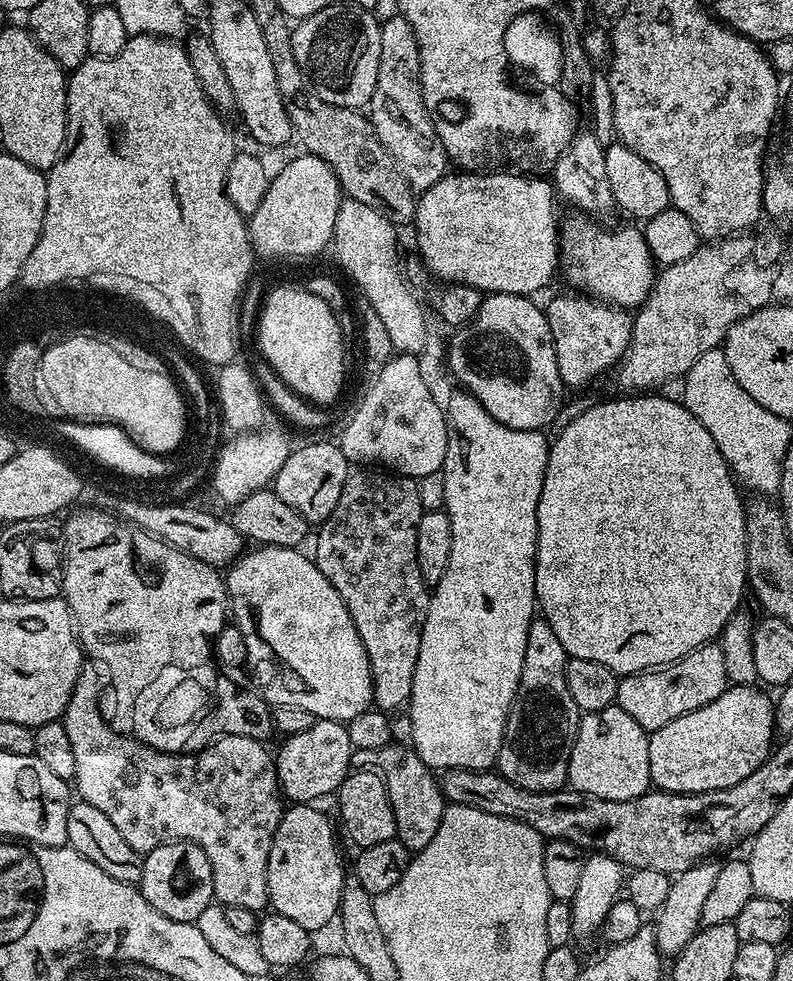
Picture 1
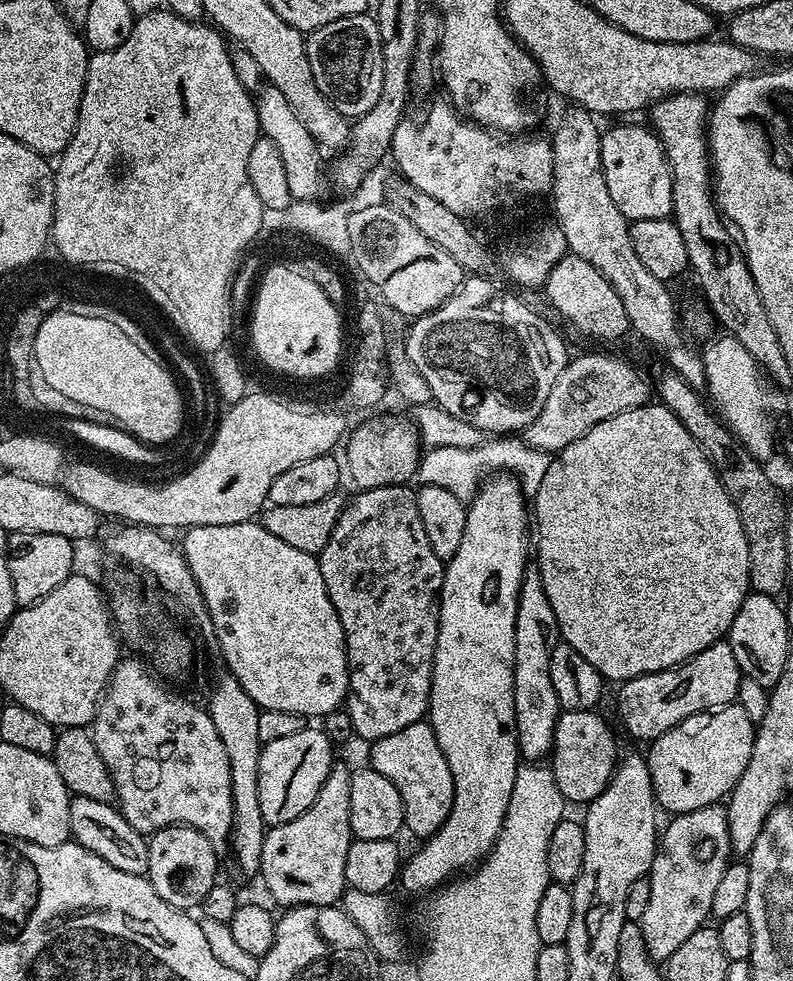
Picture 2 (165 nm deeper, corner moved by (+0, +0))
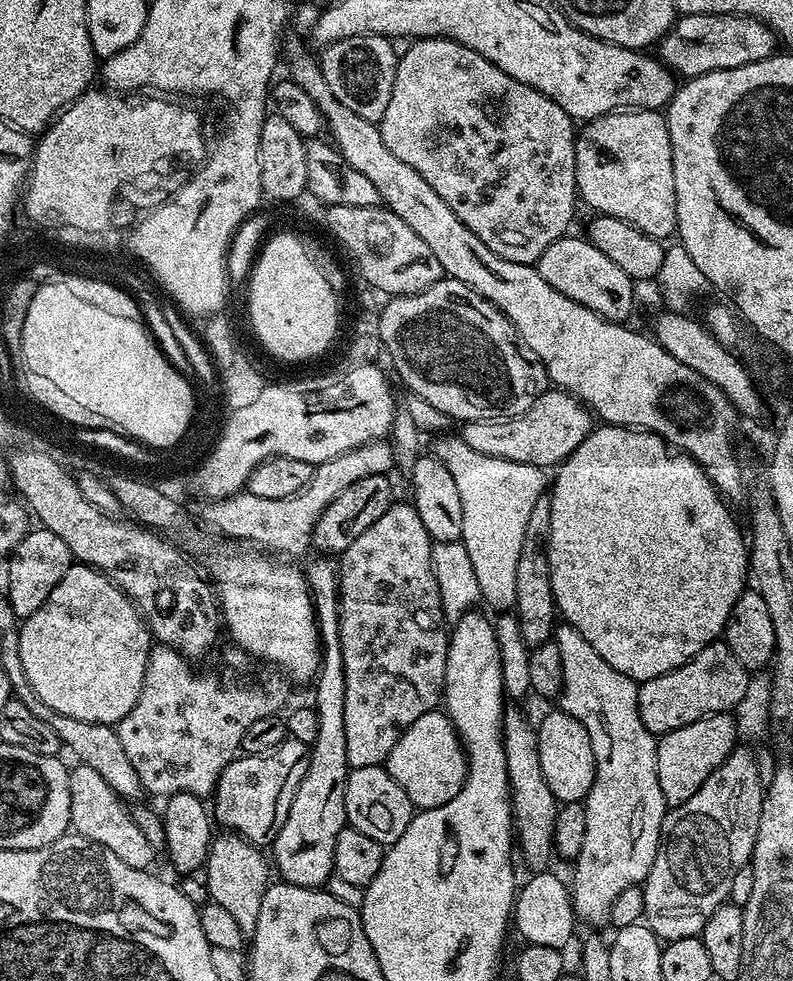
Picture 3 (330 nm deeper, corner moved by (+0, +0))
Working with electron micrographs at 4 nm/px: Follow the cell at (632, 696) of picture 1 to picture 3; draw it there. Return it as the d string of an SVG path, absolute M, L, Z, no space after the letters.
M707 644L698 650L698 654L694 654L692 660L639 685L638 714L642 714L642 726L659 738L665 732L673 732L707 716L719 712L731 713L741 701L749 677L749 669L744 668L738 658L734 658L727 644Z

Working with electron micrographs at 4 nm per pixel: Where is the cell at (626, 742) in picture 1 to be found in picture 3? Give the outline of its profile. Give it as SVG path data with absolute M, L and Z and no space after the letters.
M553 710L541 718L540 724L538 720L536 741L542 778L546 778L550 794L554 794L560 804L578 804L587 800L588 791L594 782L596 763L594 746L590 746L590 734L586 734L586 726L582 726L582 722L570 714Z

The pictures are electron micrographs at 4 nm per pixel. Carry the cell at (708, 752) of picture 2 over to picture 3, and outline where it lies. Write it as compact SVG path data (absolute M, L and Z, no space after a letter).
M719 712L713 716L702 718L698 722L690 722L673 732L665 732L659 737L656 753L658 754L658 786L662 786L662 798L669 809L679 808L686 798L693 796L726 762L726 758L737 747L738 733L732 714Z

